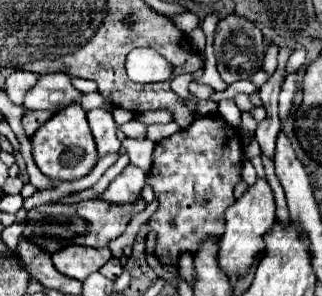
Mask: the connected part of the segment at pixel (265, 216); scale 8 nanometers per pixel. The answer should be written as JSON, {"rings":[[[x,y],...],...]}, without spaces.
{"rings":[[[256,179],[254,185],[248,187],[248,191],[234,201],[234,205],[226,211],[226,231],[220,239],[220,251],[218,251],[218,263],[226,271],[226,275],[246,275],[248,267],[254,261],[254,255],[264,251],[262,235],[272,227],[276,221],[276,205],[274,195],[266,179]]]}

